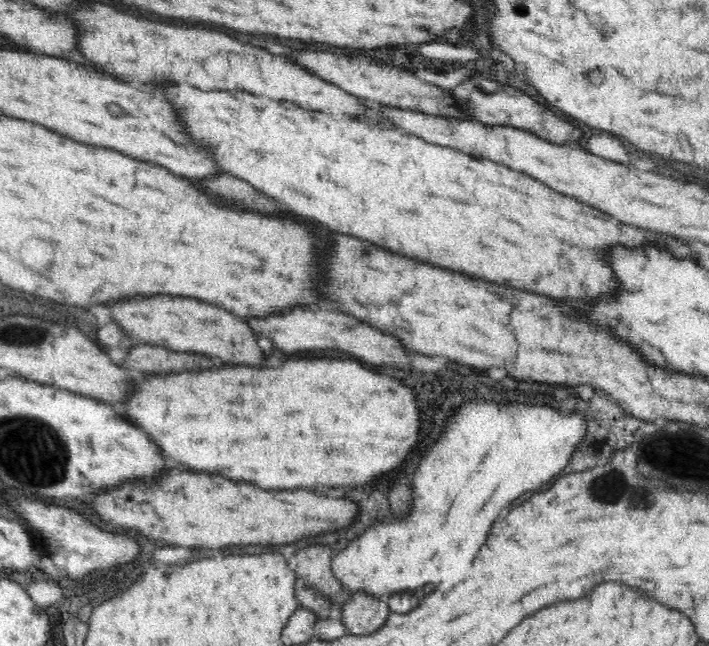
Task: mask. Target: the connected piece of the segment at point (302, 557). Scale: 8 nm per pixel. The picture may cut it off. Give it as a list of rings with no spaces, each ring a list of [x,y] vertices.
[[[311,545],[296,551],[292,558],[292,568],[296,571],[297,578],[304,581],[308,587],[319,592],[319,594],[326,595],[332,606],[336,603],[340,594],[343,592],[342,583],[336,578],[332,571],[332,548],[330,545]]]

